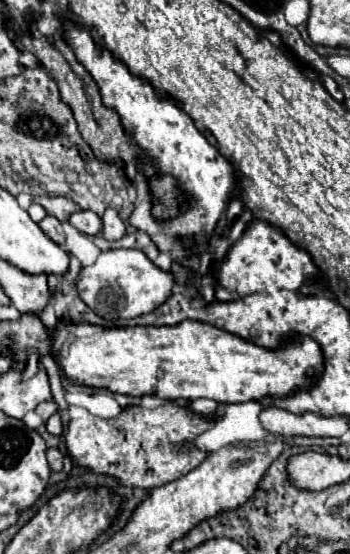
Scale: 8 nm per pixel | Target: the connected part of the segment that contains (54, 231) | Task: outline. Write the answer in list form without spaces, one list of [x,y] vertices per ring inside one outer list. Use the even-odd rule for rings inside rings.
[[[45,216],[45,218],[39,222],[39,228],[41,228],[41,230],[43,230],[55,244],[59,244],[59,246],[65,244],[63,224],[61,224],[57,218],[53,218],[53,216]]]

